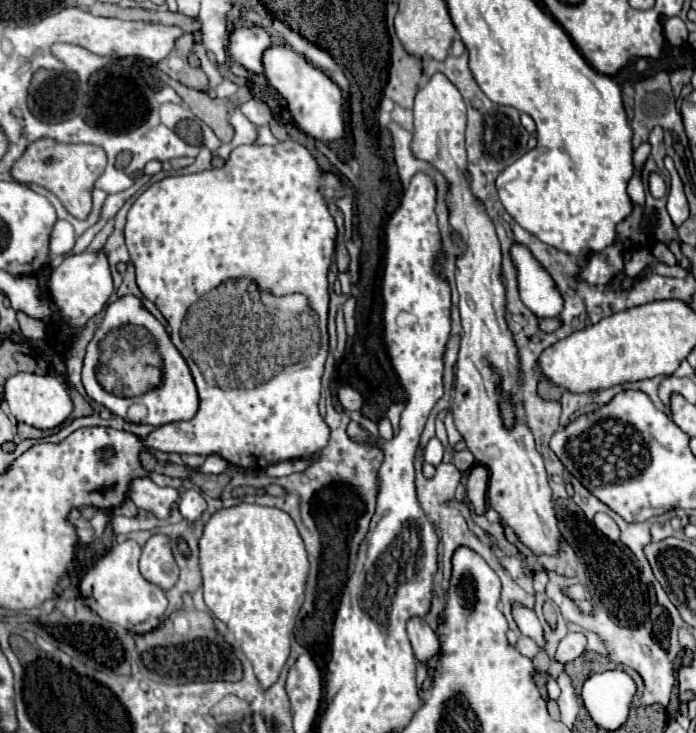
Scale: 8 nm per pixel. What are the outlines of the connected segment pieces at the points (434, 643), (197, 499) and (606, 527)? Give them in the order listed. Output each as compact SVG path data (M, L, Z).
M419 616L409 618L407 620L407 634L411 640L413 652L421 662L427 662L431 656L435 656L439 652L439 640L423 618L419 618Z
M185 490L185 492L181 494L177 506L179 506L181 516L183 516L189 524L193 524L193 522L195 522L197 518L201 518L201 514L205 512L207 502L205 502L205 498L201 496L199 490Z
M605 512L595 514L595 526L597 526L607 538L611 538L612 542L619 541L619 526L615 524L615 520L613 520L609 514L605 514Z

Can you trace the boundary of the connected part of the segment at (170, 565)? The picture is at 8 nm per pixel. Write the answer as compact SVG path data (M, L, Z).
M161 534L151 536L143 546L143 554L139 560L139 570L147 582L159 586L163 592L171 590L179 578L179 568L173 560L169 540Z

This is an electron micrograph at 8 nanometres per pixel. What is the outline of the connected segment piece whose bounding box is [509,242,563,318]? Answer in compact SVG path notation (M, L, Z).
M513 242L509 248L511 262L517 268L517 288L521 302L537 316L537 318L555 318L563 310L563 296L555 286L551 274L537 262L531 250Z

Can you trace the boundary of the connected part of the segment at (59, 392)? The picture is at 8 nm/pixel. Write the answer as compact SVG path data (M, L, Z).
M21 372L21 374L11 376L5 384L5 400L9 404L11 414L17 418L17 422L29 424L39 430L53 430L53 428L61 426L73 410L73 402L67 394L65 384L51 374L37 376L37 374L23 374Z

